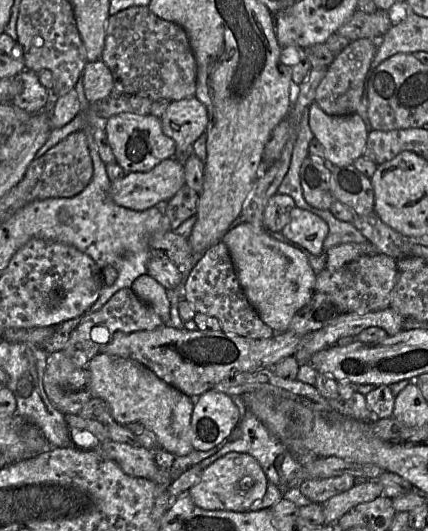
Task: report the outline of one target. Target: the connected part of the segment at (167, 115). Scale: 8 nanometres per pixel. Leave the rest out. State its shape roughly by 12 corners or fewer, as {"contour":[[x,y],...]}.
{"contour":[[196,96],[171,101],[161,118],[183,164],[206,131]]}

